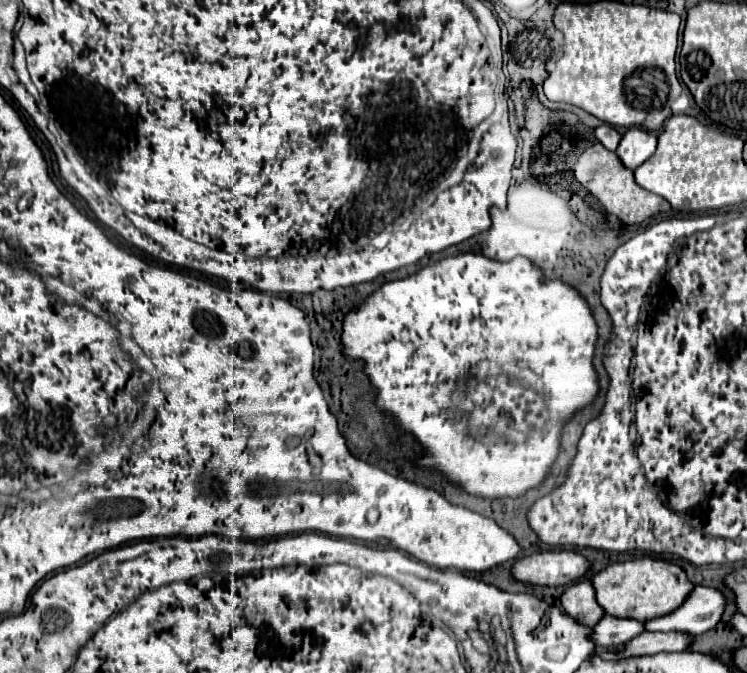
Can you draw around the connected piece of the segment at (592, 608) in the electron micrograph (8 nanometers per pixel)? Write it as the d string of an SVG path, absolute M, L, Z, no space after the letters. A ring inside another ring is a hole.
M589 580L577 582L573 586L569 586L563 594L561 594L561 606L563 610L579 624L585 626L595 626L601 616L605 614L603 608L597 604L595 596L593 596L593 586L589 584Z

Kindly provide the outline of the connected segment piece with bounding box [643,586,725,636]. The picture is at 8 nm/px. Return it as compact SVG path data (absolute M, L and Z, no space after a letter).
M695 586L687 600L671 614L643 622L647 632L685 632L701 636L711 630L725 610L725 596L707 586Z

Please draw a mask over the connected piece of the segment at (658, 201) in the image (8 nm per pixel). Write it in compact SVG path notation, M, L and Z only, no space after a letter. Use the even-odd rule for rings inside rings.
M599 142L589 146L577 160L575 164L575 178L603 204L603 208L609 214L615 214L621 222L625 224L641 224L643 220L667 212L671 206L665 198L651 194L647 190L643 190L635 178L633 178L633 170L625 168L619 160L619 156L611 150L607 150L605 146L601 146Z

